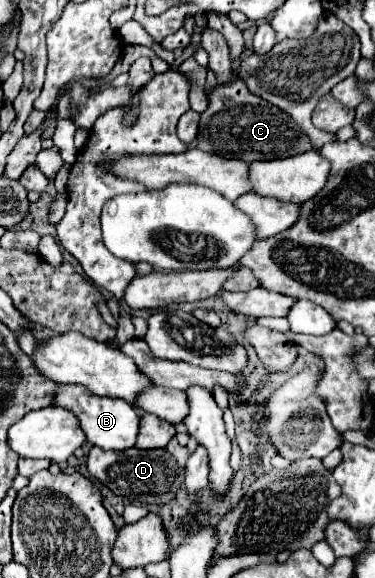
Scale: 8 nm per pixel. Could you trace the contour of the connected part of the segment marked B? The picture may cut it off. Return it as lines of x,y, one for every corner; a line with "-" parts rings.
59,384
53,396
53,406
61,406
73,412
79,418
81,430
93,446
101,446
103,450
127,450
135,446
139,416
133,406
121,398
97,396
83,384

